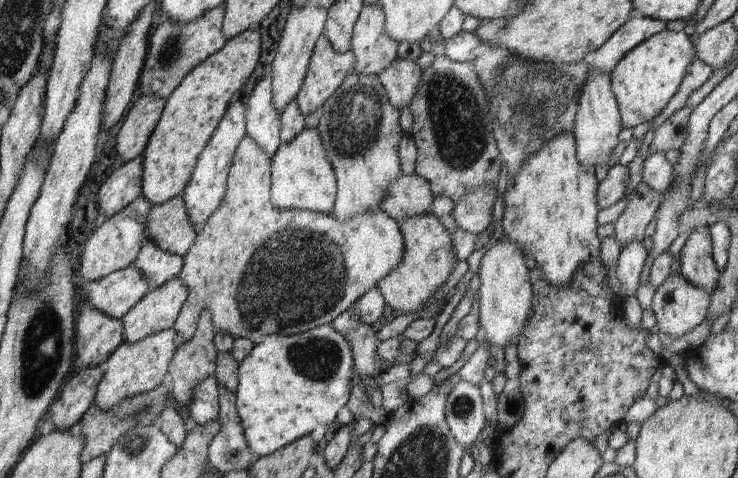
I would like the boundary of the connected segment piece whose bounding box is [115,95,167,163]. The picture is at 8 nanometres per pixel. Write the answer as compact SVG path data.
M142 96L128 110L124 124L116 136L116 150L122 162L130 162L143 154L150 135L160 120L167 99Z

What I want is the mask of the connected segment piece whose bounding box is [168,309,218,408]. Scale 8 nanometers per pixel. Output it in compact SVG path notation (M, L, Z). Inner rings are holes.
M202 309L199 316L196 332L190 337L190 340L185 341L180 347L175 350L174 356L169 364L168 380L170 391L175 396L178 403L189 407L191 394L196 383L204 380L206 377L214 376L218 352L213 343L213 338L216 333L211 312L208 309Z

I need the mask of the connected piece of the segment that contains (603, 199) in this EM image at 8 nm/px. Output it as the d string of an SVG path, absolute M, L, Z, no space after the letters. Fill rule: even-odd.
M618 163L610 167L606 178L598 185L598 196L596 196L598 208L604 210L622 200L629 180L630 169L628 166Z

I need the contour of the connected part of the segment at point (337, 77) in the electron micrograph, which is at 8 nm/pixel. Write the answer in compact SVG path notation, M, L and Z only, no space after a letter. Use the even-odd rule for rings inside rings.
M325 34L320 36L310 58L306 78L296 96L300 112L306 117L318 109L322 110L324 102L340 88L344 78L354 72L354 64L356 60L352 51L340 54L332 48Z

